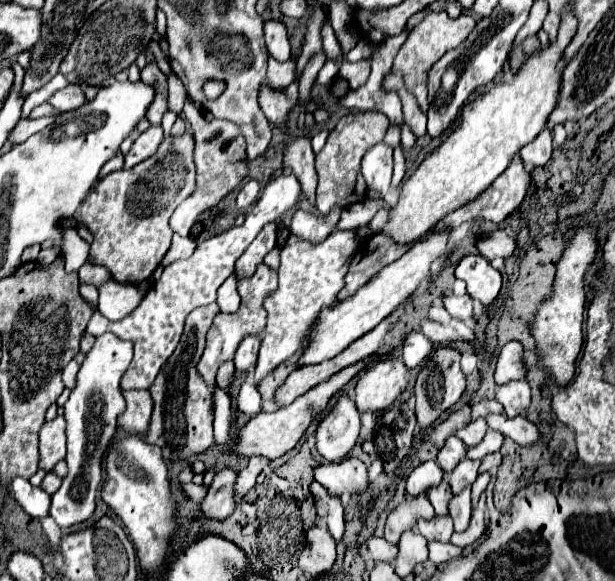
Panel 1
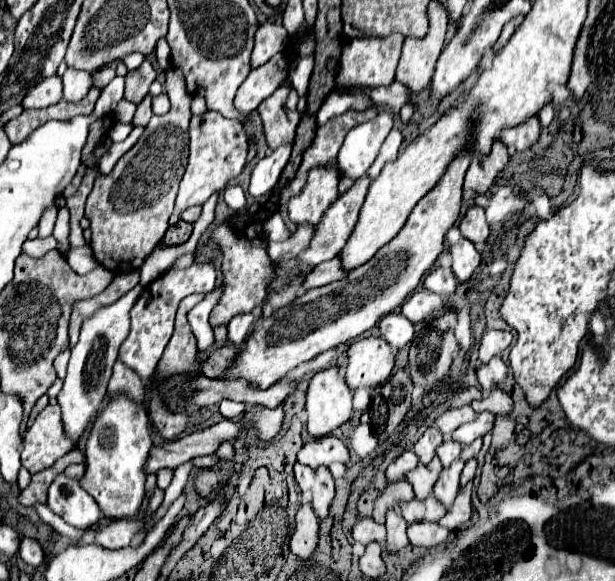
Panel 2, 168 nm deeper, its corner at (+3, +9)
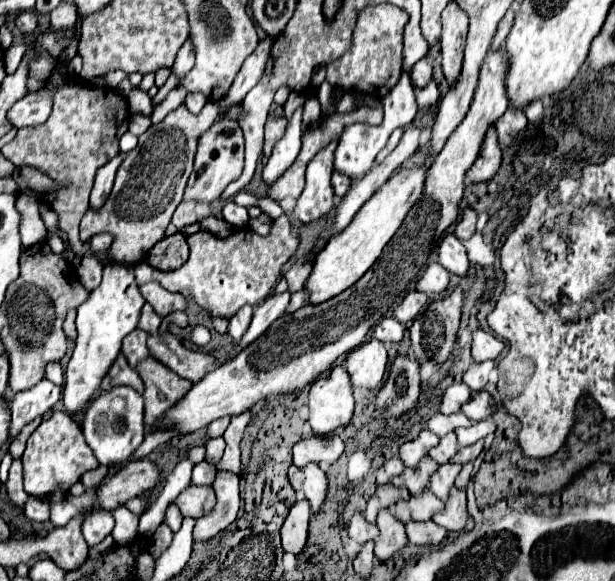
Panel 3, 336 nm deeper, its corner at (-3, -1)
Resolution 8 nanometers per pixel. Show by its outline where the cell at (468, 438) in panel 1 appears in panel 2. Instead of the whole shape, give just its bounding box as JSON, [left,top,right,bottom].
[434,406,476,436]

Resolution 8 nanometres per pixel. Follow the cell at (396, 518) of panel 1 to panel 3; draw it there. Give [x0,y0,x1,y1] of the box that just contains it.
[366,484,410,522]

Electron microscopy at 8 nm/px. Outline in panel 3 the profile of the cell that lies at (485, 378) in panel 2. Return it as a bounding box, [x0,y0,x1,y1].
[462,362,496,392]

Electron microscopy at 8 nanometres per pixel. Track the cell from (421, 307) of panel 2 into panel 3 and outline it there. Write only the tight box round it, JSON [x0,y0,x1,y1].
[392,290,428,324]

